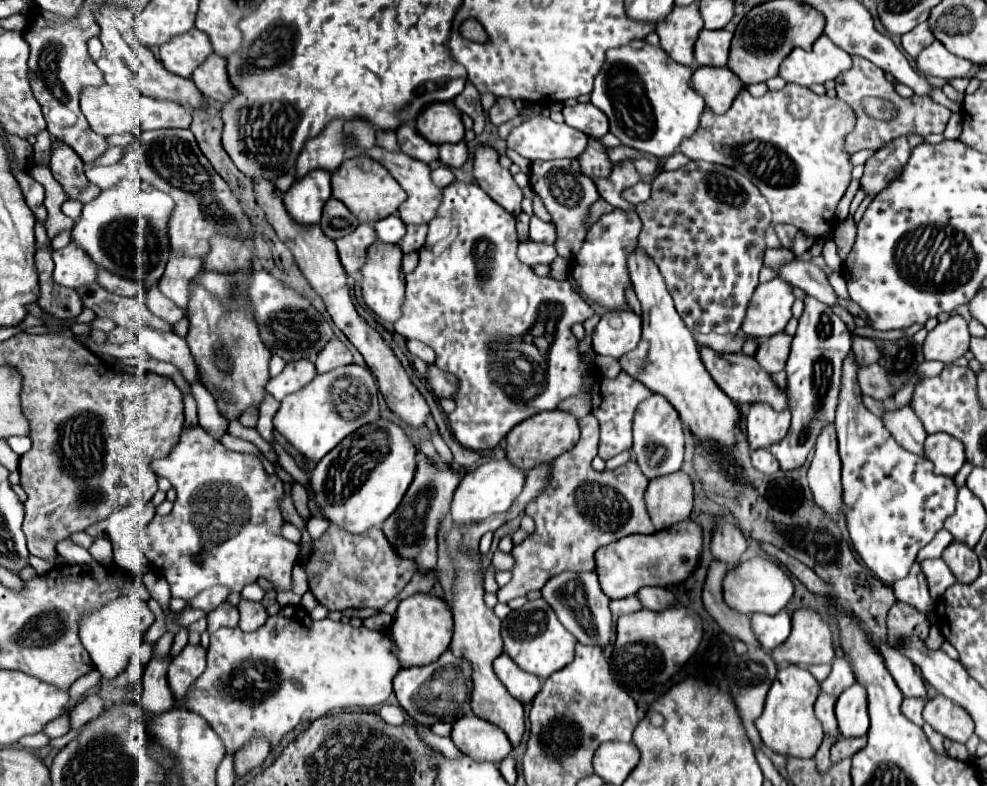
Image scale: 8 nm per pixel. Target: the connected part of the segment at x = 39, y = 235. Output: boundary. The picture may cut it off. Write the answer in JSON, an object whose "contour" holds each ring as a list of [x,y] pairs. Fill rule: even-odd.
{"contour":[[[38,221],[34,227],[35,239],[36,239],[36,250],[42,247],[48,247],[51,244],[50,239],[47,237],[46,229],[42,224],[42,221]]]}

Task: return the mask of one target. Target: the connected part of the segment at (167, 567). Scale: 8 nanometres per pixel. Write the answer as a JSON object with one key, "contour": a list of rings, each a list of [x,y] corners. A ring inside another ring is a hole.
{"contour":[[[194,425],[194,427],[184,427],[182,429],[182,435],[180,435],[180,441],[174,445],[174,449],[170,451],[170,455],[166,459],[158,459],[152,463],[152,471],[156,477],[166,477],[172,487],[176,489],[178,493],[178,499],[174,501],[174,509],[170,515],[166,517],[154,517],[146,529],[146,557],[148,561],[154,565],[154,569],[158,569],[158,573],[162,573],[162,577],[166,577],[168,585],[170,585],[170,593],[172,597],[178,597],[178,599],[184,599],[186,603],[190,599],[194,599],[198,593],[202,593],[204,589],[208,587],[214,587],[214,585],[224,585],[228,587],[232,593],[240,593],[244,585],[248,583],[254,583],[258,577],[266,577],[270,579],[276,589],[290,589],[290,573],[292,573],[292,567],[296,563],[296,557],[298,557],[298,545],[296,543],[290,543],[286,539],[280,537],[280,525],[284,523],[282,515],[280,515],[280,509],[278,509],[278,499],[282,497],[284,493],[284,483],[278,479],[278,477],[272,477],[264,471],[264,465],[260,463],[260,459],[252,457],[252,455],[242,455],[242,453],[234,453],[234,451],[228,451],[220,441],[216,441],[206,429],[202,429],[200,425]]]}

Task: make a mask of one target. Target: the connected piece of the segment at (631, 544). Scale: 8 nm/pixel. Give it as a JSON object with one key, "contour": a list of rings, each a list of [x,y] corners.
{"contour":[[[692,519],[662,529],[654,535],[628,535],[622,537],[596,553],[596,573],[602,585],[602,591],[610,599],[622,599],[638,593],[640,587],[668,587],[682,583],[694,571],[700,551],[702,551],[702,527]]]}

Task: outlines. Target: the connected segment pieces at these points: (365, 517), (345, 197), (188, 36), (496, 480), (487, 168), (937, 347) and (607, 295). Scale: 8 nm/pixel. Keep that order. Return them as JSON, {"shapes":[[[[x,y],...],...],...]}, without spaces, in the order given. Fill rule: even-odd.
{"shapes":[[[[378,419],[376,423],[364,425],[362,429],[354,431],[350,437],[340,441],[326,457],[322,457],[322,461],[318,461],[318,465],[312,469],[310,487],[314,491],[314,499],[322,519],[338,525],[340,529],[352,535],[360,535],[372,529],[374,525],[382,525],[396,511],[408,485],[414,479],[414,471],[416,471],[416,449],[410,443],[410,439],[396,423]]],[[[358,155],[354,159],[342,161],[342,165],[332,173],[332,195],[342,201],[358,217],[360,223],[376,223],[396,213],[402,201],[406,201],[406,193],[398,181],[386,171],[382,163],[370,155]]],[[[196,27],[190,33],[182,33],[172,37],[166,45],[160,45],[160,61],[162,65],[180,77],[190,77],[192,71],[212,53],[210,39],[206,33]]],[[[508,457],[488,461],[472,471],[468,471],[462,477],[462,481],[454,493],[454,499],[452,499],[452,509],[450,509],[452,521],[456,525],[472,525],[494,513],[508,511],[510,505],[514,503],[514,499],[522,493],[524,483],[526,483],[526,471],[522,467],[516,467]]],[[[478,147],[474,157],[474,177],[478,185],[510,215],[518,217],[522,213],[522,189],[514,183],[508,169],[498,165],[498,155],[490,147]]],[[[960,315],[938,323],[924,341],[924,359],[936,359],[942,363],[954,363],[968,351],[970,333],[968,323]]],[[[620,209],[602,215],[590,227],[586,241],[582,243],[582,249],[574,257],[574,265],[572,265],[572,279],[588,301],[598,303],[608,311],[624,309],[628,305],[626,291],[632,289],[632,281],[626,261],[630,253],[634,253],[640,227],[642,227],[640,217],[634,211],[620,211]]]]}

